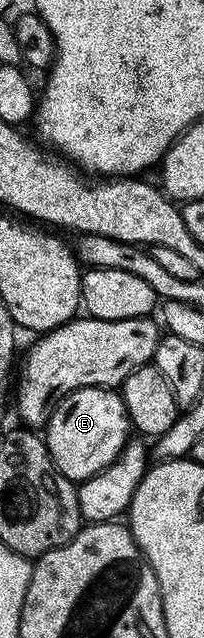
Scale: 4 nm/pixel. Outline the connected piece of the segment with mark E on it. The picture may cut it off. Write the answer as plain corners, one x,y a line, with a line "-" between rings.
82,386
80,390
75,390
64,398
60,398
45,427
45,441
55,467
70,482
78,484
85,481
89,476
101,472
109,464
113,464
115,457
127,445
129,441
127,430
130,431
131,429
132,425
125,412
122,393
105,386

